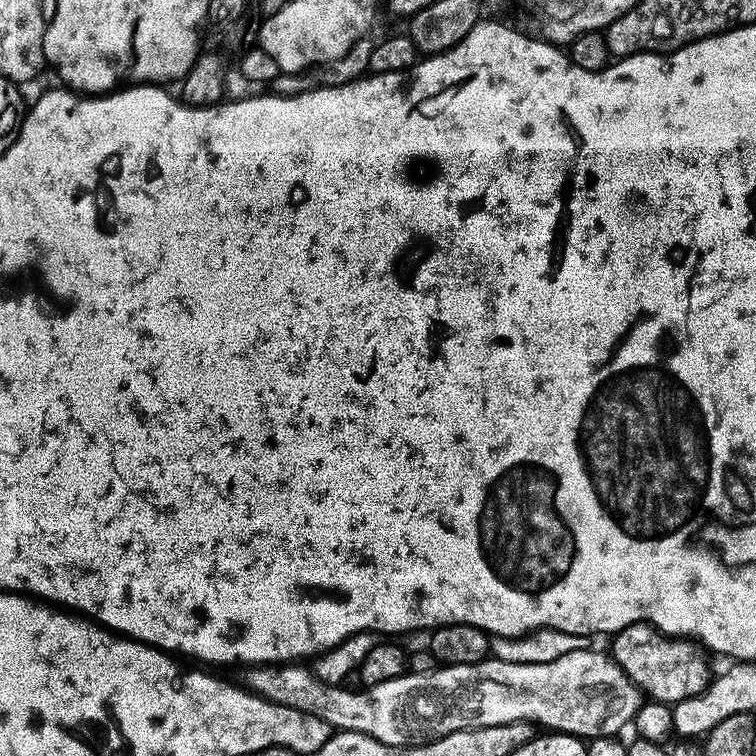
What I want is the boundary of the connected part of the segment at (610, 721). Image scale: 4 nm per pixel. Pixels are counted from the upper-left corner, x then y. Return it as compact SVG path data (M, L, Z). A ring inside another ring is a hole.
M589 646L574 650L574 654L564 654L554 662L542 664L502 662L495 658L483 660L474 666L445 664L437 666L432 672L409 671L398 678L390 678L390 682L360 686L357 692L349 686L323 684L309 669L307 672L304 666L296 662L283 666L253 667L246 684L251 691L276 704L322 718L334 730L370 734L370 738L378 738L378 742L403 748L429 744L458 730L498 726L519 720L526 720L533 726L541 724L541 729L565 732L567 736L587 738L589 741L600 736L616 738L627 724L629 727L635 721L636 711L642 703L642 693L624 671L613 663L607 651L595 652L594 648Z

